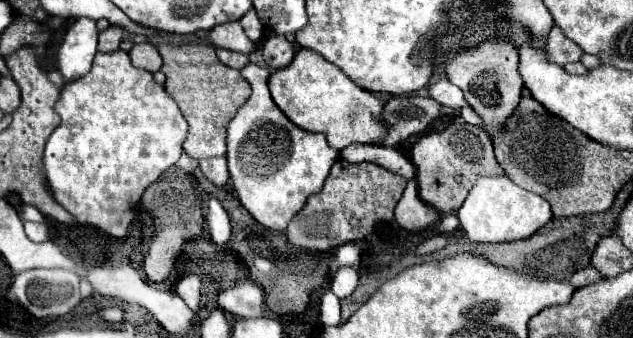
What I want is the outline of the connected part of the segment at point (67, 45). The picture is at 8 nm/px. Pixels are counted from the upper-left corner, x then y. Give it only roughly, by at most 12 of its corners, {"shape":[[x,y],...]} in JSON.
{"shape":[[76,22],[58,48],[58,70],[66,82],[88,74],[94,38],[82,38]]}

